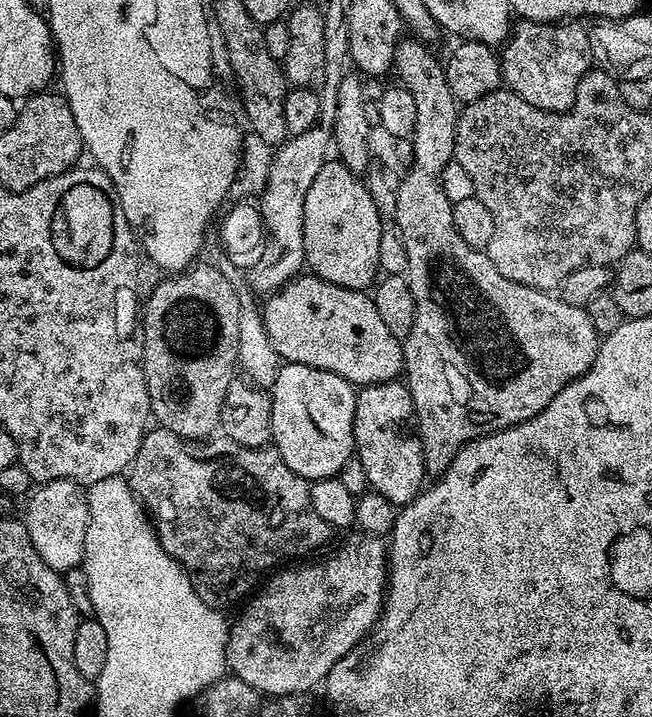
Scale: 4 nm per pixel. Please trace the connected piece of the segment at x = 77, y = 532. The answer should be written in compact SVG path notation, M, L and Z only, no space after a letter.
M49 480L39 485L31 496L24 521L39 557L51 569L61 574L81 565L89 520L88 502L83 489L72 480Z

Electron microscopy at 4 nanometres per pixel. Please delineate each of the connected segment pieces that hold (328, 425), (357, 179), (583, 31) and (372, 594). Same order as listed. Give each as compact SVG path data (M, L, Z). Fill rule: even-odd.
M285 363L276 380L272 383L272 439L276 452L282 454L282 462L309 482L314 480L330 480L339 477L340 471L353 459L354 410L356 409L357 389L349 384L346 378L334 374L330 370L318 370L305 364Z
M332 158L325 162L322 170L318 170L318 178L314 178L314 183L306 193L304 259L307 267L326 282L334 282L343 288L371 289L380 267L378 254L380 228L379 212L375 208L374 198L368 192L367 183L357 173L351 172L346 165L340 163L339 159Z
M517 19L499 53L503 87L517 92L523 100L530 102L530 106L538 106L547 112L567 112L576 100L578 84L594 68L589 29L580 24L583 23L539 24Z
M356 535L350 537L328 561L304 564L301 568L281 567L276 570L281 572L273 571L267 577L269 580L264 589L260 593L257 591L243 605L244 613L236 621L231 621L226 646L227 671L231 675L268 698L308 694L315 684L316 687L323 685L331 675L332 667L371 633L384 606L388 586L388 549L379 536Z

